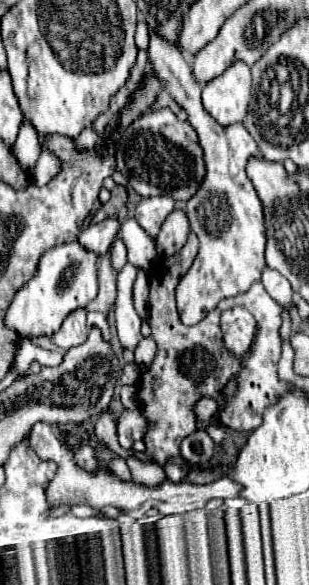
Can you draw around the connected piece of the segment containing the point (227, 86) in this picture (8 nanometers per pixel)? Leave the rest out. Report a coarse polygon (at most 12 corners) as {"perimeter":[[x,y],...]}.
{"perimeter":[[231,64],[203,88],[203,108],[223,126],[245,120],[251,72]]}

